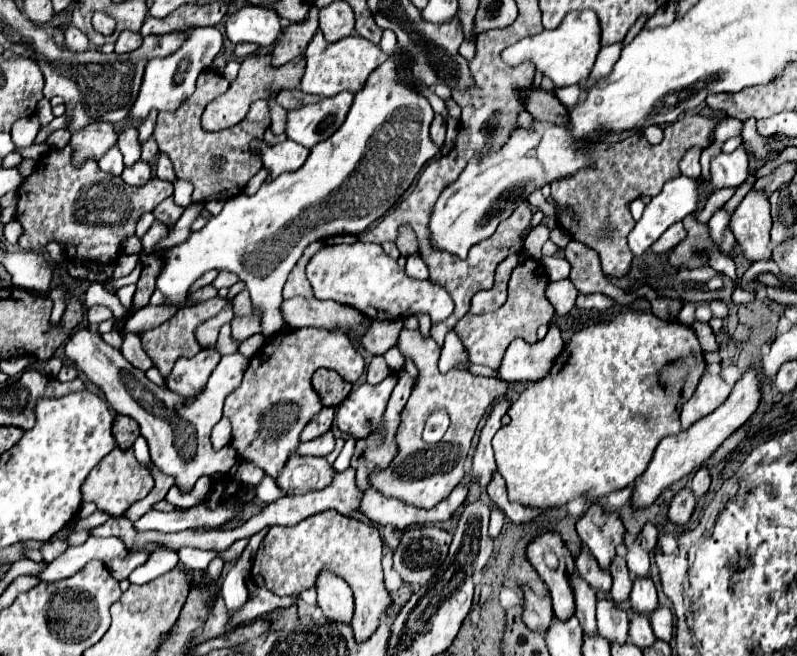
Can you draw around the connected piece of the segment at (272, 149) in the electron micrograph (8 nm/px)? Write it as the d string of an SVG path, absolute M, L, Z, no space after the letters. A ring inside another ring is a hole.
M253 139L251 153L261 159L263 169L269 171L271 179L277 179L281 173L287 171L297 171L309 157L309 149L291 139L275 145L269 145L265 139Z

